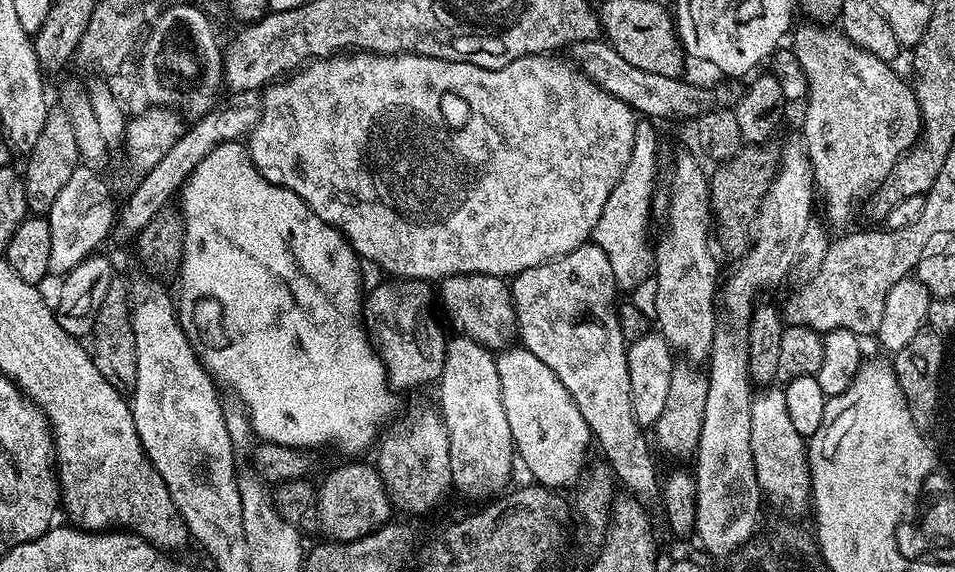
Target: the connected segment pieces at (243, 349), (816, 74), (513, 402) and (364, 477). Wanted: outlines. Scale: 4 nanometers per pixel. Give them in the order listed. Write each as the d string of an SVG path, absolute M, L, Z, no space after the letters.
M240 142L222 143L210 150L195 171L189 174L187 183L178 193L178 202L179 200L184 236L183 259L178 265L178 271L181 272L180 280L184 283L184 296L192 303L193 310L200 312L196 324L200 327L200 340L208 351L207 367L217 381L225 380L236 391L235 399L246 409L253 433L269 444L285 444L301 450L316 448L319 444L349 444L352 448L360 448L372 439L375 441L376 431L379 430L384 415L392 408L392 400L388 397L389 389L385 387L385 369L381 358L374 351L362 323L366 304L364 290L360 287L361 261L352 245L344 239L344 235L322 218L318 218L318 214L310 210L310 206L297 192L291 192L283 184L271 184L256 169L247 147Z
M824 22L804 23L808 24L797 23L790 36L792 53L798 58L801 72L808 77L808 91L806 93L808 109L804 112L804 140L802 139L802 147L807 153L809 166L812 170L812 183L815 191L818 193L819 199L820 196L824 199L824 212L828 215L829 222L832 223L834 227L840 228L851 218L852 207L854 207L859 200L866 199L868 194L870 196L872 193L875 193L880 185L891 175L894 162L901 159L904 153L921 139L922 125L920 122L920 103L916 100L913 85L909 83L909 81L907 84L907 82L892 69L893 65L889 63L889 61L878 58L874 54L862 50L854 42L850 42L847 34L841 32L839 27L829 26Z
M508 346L496 356L498 375L501 378L501 398L506 419L510 422L515 451L526 460L533 470L535 483L553 490L575 485L586 468L588 443L593 443L582 410L570 398L566 386L542 362L534 358L523 346Z
M344 464L325 478L324 485L319 485L320 528L329 541L357 540L389 523L393 501L383 475L372 468L368 464Z

